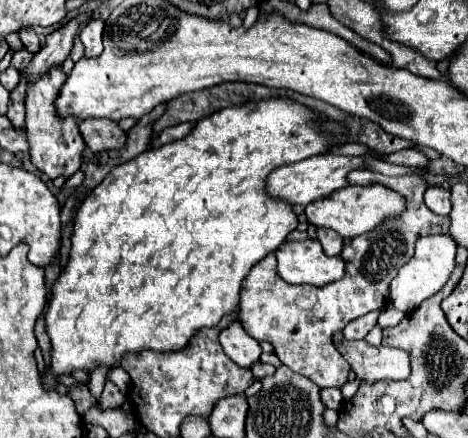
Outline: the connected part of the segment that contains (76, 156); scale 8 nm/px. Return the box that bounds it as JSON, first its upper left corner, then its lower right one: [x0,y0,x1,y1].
[26,66,84,178]

